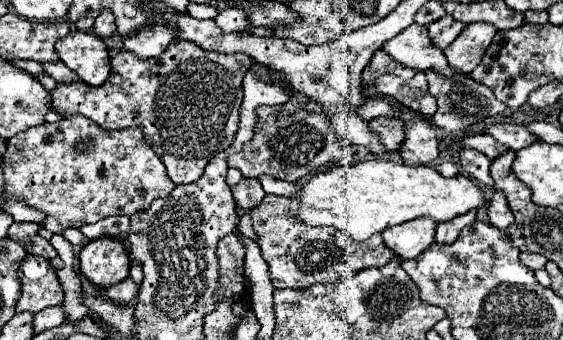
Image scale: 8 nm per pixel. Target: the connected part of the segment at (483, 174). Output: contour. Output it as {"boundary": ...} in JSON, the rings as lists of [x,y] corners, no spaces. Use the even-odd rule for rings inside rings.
{"boundary":[[[462,148],[460,164],[472,178],[482,182],[486,188],[494,188],[494,180],[490,176],[490,160],[482,152],[476,152],[472,148]]]}

